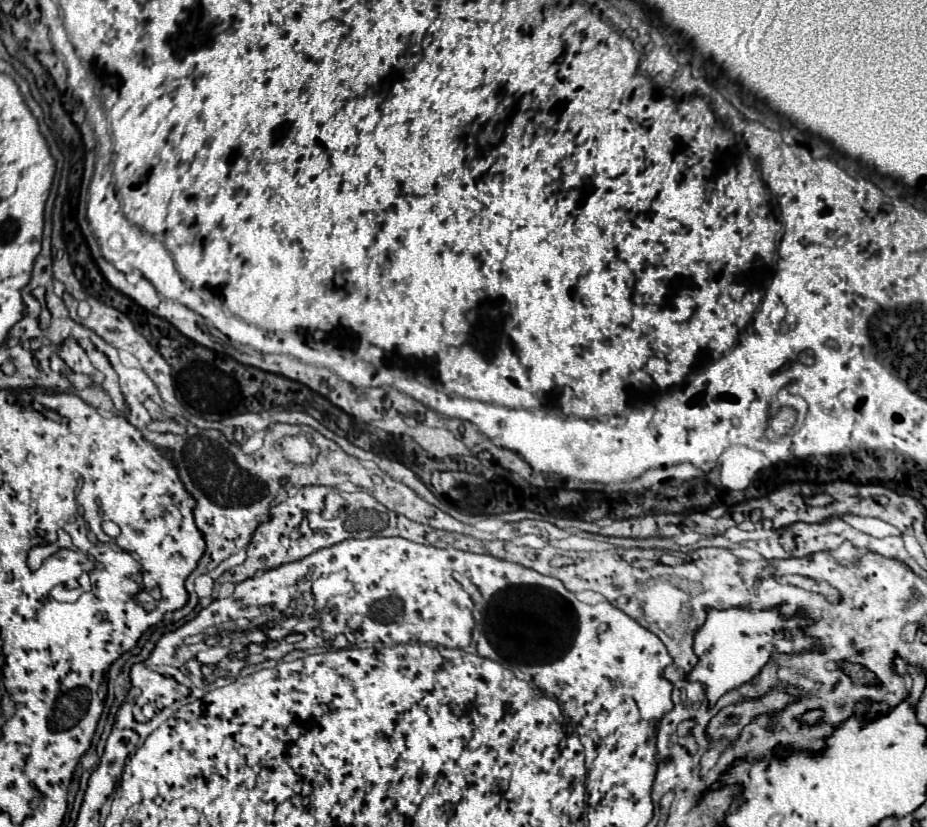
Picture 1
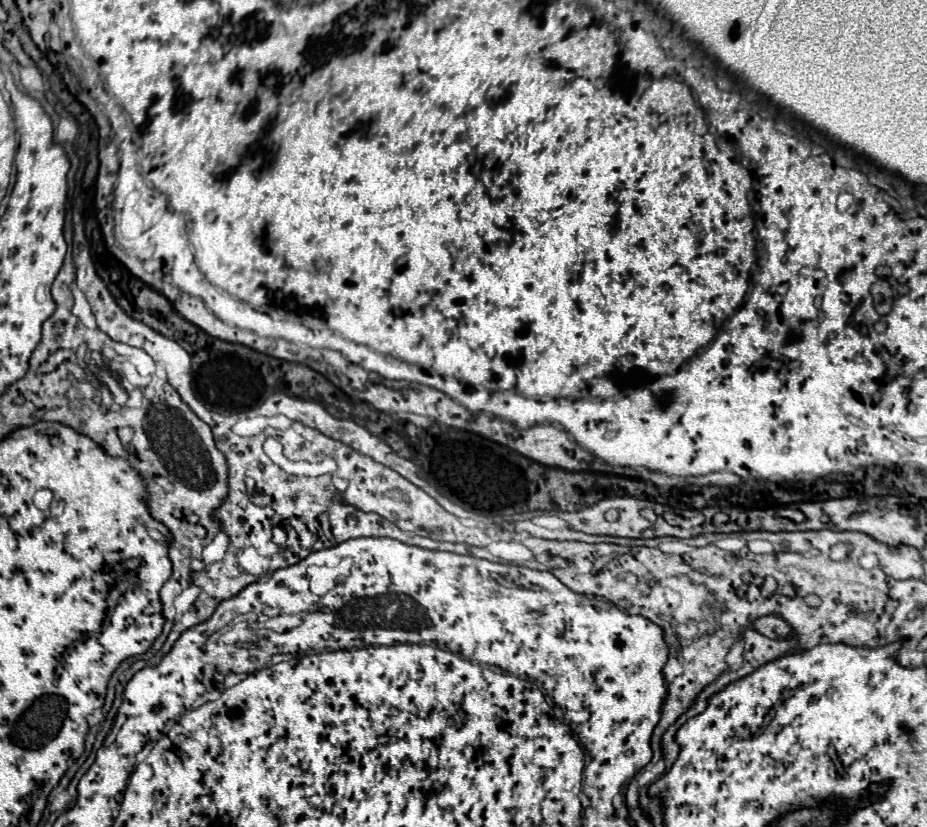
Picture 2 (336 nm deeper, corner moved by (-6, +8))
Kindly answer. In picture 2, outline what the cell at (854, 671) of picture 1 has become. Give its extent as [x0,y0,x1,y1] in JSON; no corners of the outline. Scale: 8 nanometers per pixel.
[750,615,792,639]

